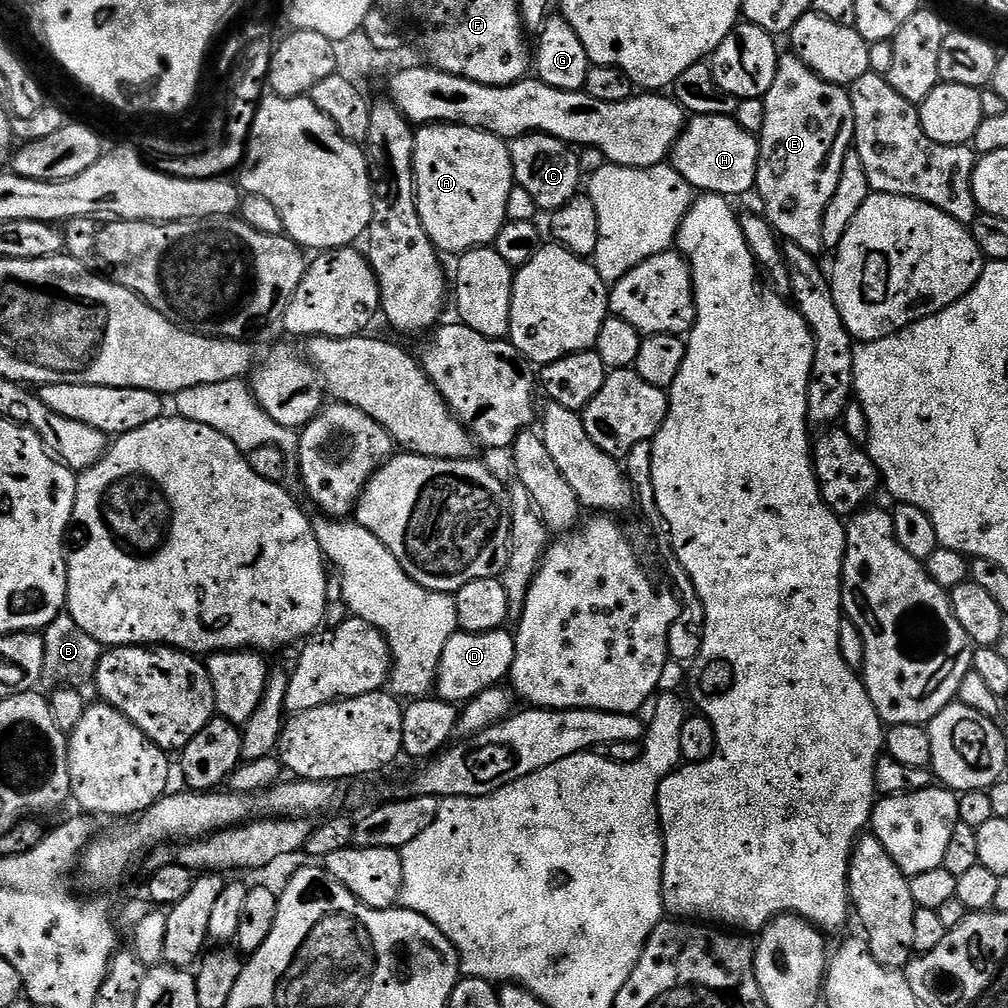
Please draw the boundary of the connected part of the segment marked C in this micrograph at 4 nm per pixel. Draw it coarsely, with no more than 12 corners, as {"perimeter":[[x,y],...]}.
{"perimeter":[[541,132],[510,151],[515,183],[537,209],[555,210],[582,188],[580,157]]}

